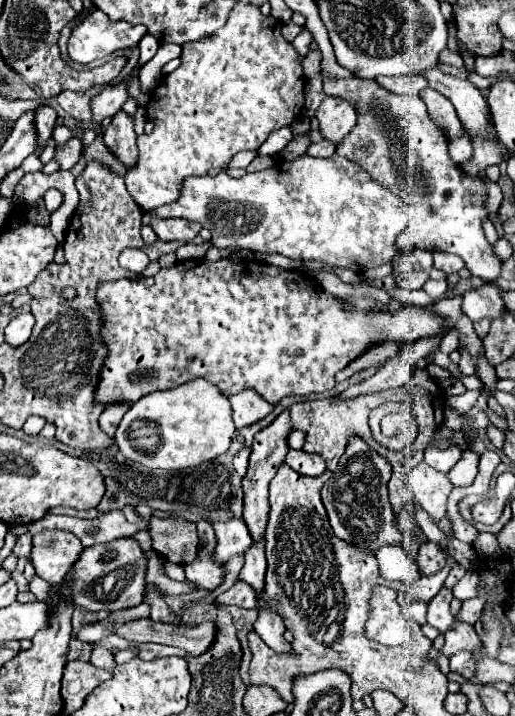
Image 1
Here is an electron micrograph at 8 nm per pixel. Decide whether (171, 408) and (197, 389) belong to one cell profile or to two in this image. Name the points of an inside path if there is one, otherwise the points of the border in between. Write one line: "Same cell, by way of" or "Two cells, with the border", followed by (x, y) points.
Same cell, by way of (181, 399)

